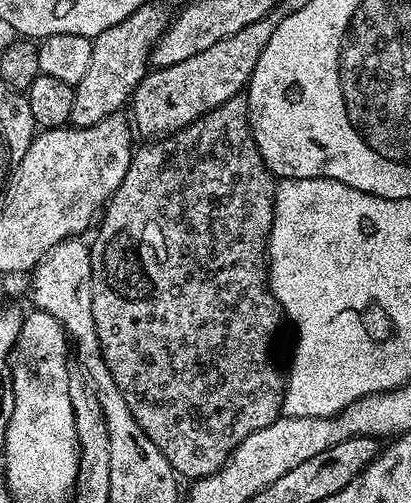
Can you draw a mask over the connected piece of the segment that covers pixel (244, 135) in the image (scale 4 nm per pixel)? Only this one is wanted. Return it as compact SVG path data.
M237 96L229 99L225 103L221 103L219 107L209 111L205 115L201 115L196 121L186 125L184 129L176 133L171 133L167 137L152 140L150 143L143 143L140 149L138 146L131 154L129 171L125 171L125 179L121 179L121 187L117 187L117 191L111 196L110 201L107 202L105 208L102 210L101 220L98 222L98 225L100 224L99 234L96 235L95 241L92 240L90 242L93 323L97 327L97 339L99 340L99 346L103 352L105 363L109 367L109 375L113 375L113 383L117 383L121 395L125 395L125 403L129 403L129 411L133 411L133 419L137 419L141 431L145 431L145 435L149 435L149 439L153 439L153 443L157 443L161 455L165 455L165 459L169 459L169 463L174 467L176 474L183 479L198 479L213 475L229 459L231 452L245 439L249 439L249 435L253 435L253 431L261 431L261 427L269 427L269 423L273 423L281 416L285 377L281 369L279 373L278 367L275 366L275 357L271 354L271 340L274 339L275 332L279 329L281 310L267 283L267 237L271 233L273 211L275 210L276 184L276 178L265 167L265 163L255 146L255 140L247 122L246 100L242 96Z

